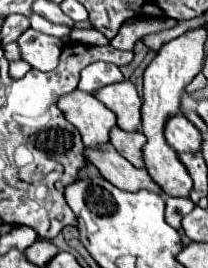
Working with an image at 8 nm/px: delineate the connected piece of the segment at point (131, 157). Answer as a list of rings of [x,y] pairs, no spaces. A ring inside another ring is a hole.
[[[114,126],[110,130],[110,142],[114,148],[136,168],[142,168],[142,146],[146,144],[146,136],[142,132],[124,132],[122,128]]]

